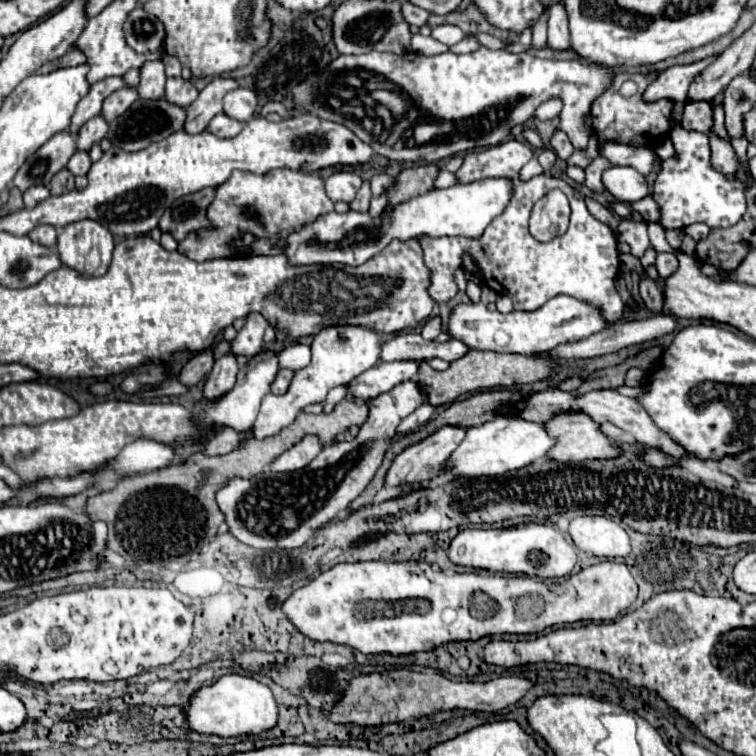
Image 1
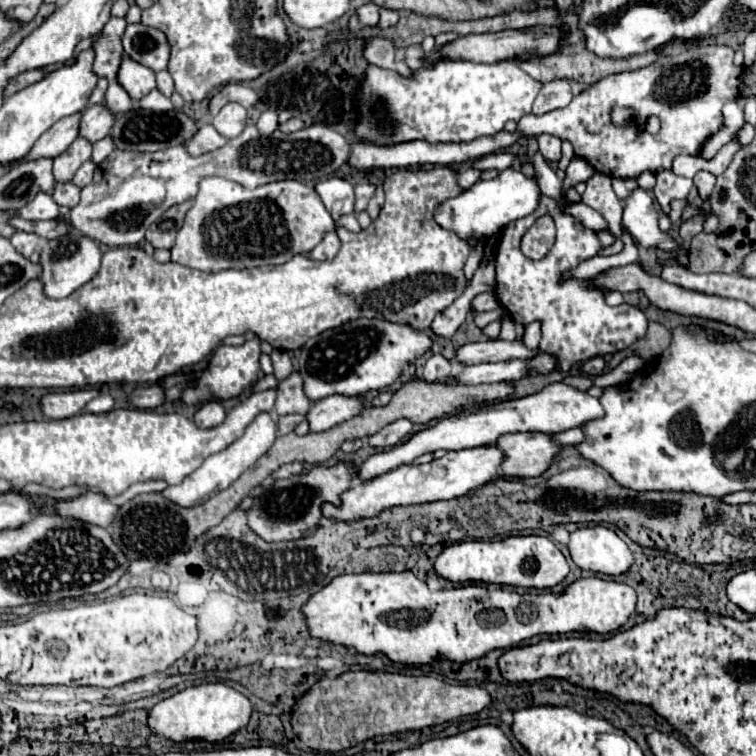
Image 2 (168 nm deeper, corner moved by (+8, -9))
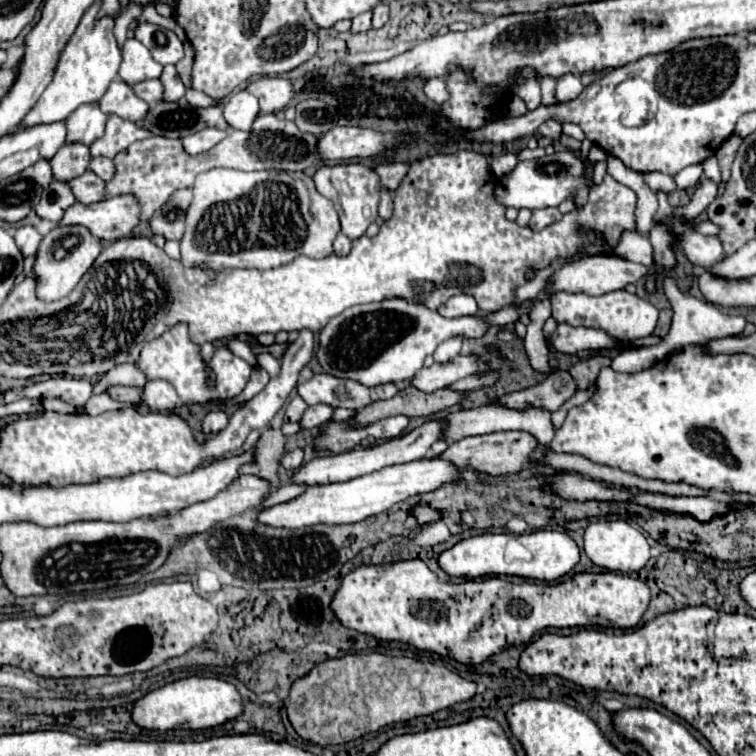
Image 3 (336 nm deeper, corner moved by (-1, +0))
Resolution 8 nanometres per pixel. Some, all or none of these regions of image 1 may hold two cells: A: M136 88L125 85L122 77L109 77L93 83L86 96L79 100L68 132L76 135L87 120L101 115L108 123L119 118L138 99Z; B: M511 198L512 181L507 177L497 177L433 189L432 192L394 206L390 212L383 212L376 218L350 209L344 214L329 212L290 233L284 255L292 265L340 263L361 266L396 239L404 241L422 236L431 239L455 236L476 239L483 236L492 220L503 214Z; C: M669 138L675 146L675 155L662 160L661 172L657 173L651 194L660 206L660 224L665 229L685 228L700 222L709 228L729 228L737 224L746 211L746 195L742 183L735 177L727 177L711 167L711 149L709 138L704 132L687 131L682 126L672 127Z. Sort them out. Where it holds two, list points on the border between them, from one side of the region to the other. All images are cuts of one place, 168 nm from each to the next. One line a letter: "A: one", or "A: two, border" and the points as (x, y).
A: two, border (125, 86), (113, 91), (102, 102), (100, 114)
B: one
C: one

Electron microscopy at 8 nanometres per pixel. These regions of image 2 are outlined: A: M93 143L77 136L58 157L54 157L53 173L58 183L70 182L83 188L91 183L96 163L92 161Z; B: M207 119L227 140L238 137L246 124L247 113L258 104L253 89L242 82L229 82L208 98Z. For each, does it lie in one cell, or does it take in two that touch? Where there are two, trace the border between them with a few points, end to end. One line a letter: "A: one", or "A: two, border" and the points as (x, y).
A: two, border (91, 160), (85, 161), (75, 171), (70, 181)
B: two, border (250, 109), (238, 102), (230, 101), (208, 119)

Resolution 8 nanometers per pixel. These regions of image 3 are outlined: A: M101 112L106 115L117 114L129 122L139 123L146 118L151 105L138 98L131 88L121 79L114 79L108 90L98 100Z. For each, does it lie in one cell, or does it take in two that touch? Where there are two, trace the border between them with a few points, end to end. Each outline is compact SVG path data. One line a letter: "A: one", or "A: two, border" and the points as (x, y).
A: one

